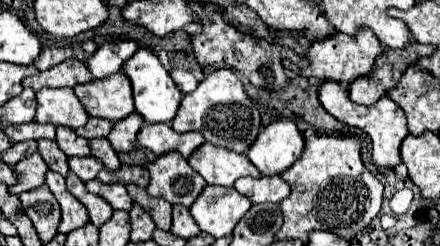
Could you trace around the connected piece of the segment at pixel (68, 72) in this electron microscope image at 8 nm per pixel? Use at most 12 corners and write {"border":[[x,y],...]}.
{"border":[[65,60],[37,76],[23,86],[73,88],[91,82],[89,68],[79,60]]}

